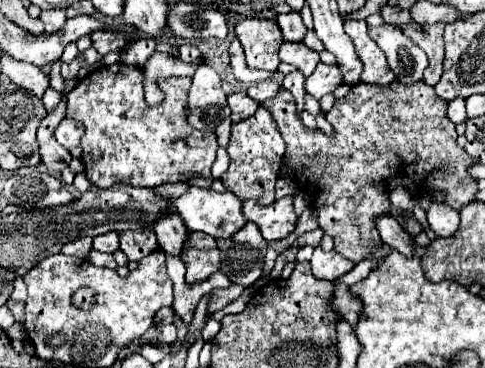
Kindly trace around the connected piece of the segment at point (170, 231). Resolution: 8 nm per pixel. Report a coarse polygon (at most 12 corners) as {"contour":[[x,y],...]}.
{"contour":[[173,211],[153,223],[159,247],[179,255],[187,239],[181,217]]}

